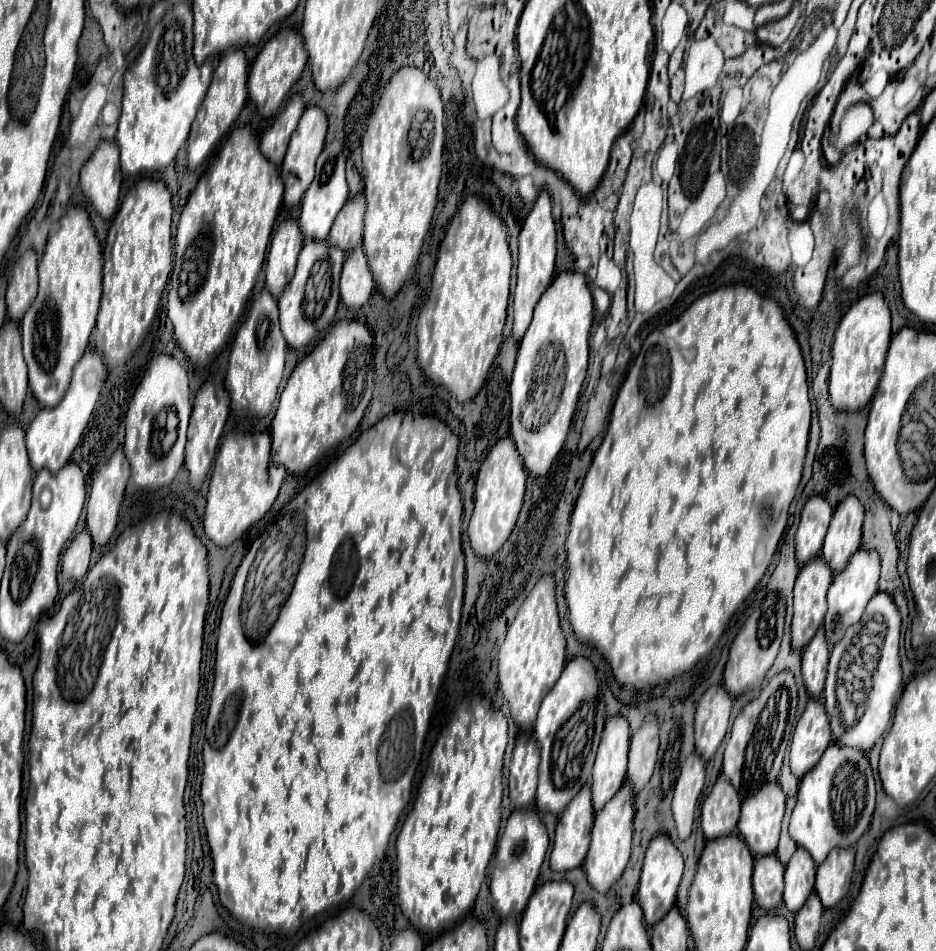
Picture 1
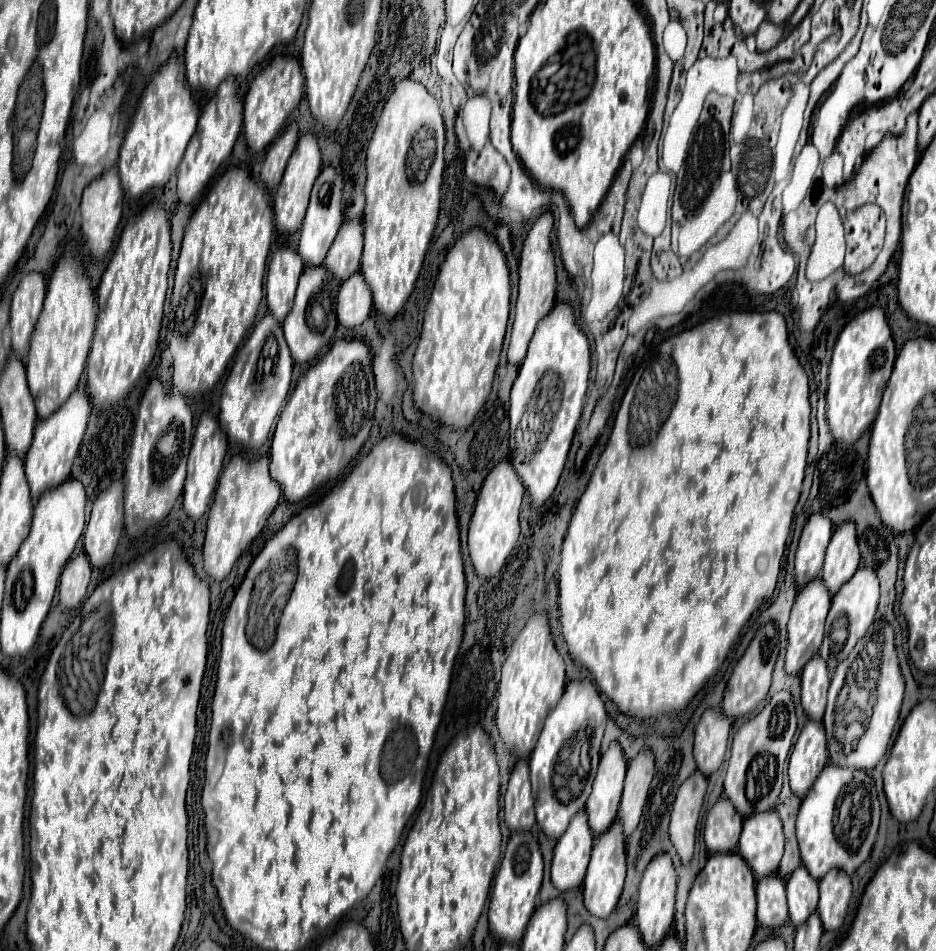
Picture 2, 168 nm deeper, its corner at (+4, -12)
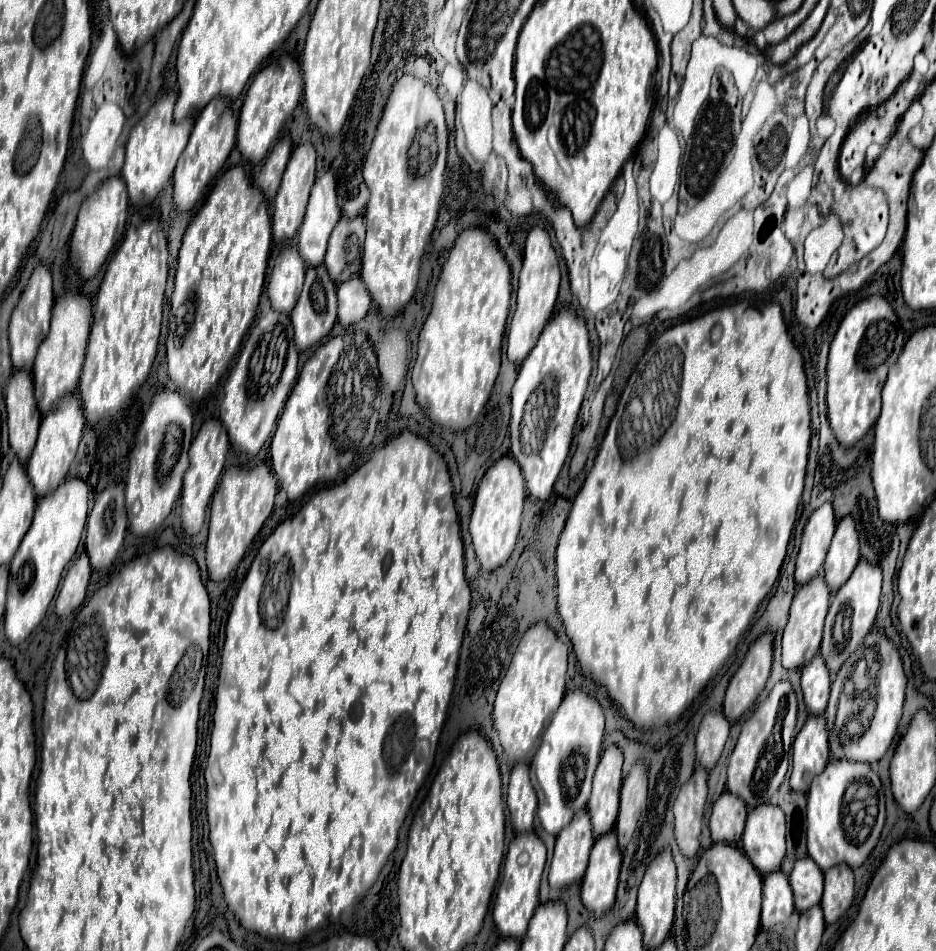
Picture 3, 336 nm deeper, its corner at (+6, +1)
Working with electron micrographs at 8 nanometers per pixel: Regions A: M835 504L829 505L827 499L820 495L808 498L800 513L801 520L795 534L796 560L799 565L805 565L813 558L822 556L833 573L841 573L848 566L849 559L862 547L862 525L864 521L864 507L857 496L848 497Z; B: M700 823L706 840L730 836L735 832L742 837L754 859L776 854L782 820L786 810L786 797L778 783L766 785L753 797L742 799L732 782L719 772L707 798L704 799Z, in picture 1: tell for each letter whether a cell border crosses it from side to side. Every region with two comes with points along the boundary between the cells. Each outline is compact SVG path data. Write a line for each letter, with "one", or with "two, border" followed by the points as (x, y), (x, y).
A: two, border (834, 506), (821, 546), (821, 555)
B: two, border (743, 800), (736, 823), (736, 832)

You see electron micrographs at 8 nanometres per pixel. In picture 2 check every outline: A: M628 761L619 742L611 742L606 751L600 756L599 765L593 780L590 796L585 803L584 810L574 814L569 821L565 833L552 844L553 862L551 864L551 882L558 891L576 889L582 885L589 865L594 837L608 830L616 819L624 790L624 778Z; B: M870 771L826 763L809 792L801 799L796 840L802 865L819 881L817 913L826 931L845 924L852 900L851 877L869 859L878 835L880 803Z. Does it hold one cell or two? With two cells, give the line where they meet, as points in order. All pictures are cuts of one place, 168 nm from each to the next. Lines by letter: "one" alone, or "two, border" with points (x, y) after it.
A: two, border (584, 810), (588, 826), (595, 835)
B: two, border (850, 874), (843, 869), (832, 868), (818, 880)

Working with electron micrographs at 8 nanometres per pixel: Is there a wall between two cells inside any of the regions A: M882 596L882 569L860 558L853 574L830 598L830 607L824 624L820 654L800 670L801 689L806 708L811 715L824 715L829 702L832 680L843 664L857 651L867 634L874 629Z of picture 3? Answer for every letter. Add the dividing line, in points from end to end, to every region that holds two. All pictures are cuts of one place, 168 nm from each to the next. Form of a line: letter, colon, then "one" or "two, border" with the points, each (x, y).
A: two, border (820, 653), (828, 673), (833, 678)

